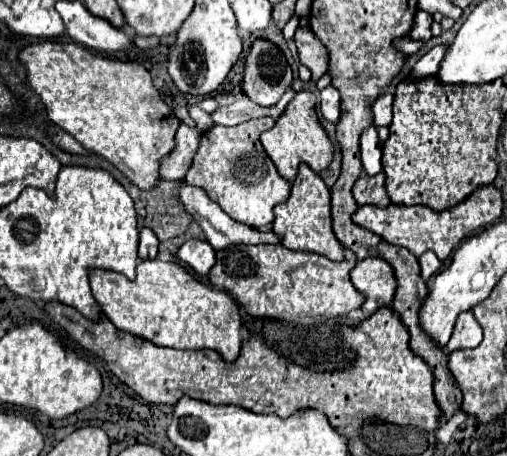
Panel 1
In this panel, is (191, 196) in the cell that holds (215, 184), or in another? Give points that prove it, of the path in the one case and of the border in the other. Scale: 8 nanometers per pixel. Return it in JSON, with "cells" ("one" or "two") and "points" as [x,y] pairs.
{"cells":"two","points":[[183,181],[205,190],[206,194],[232,220],[251,226],[253,229],[261,229]]}

